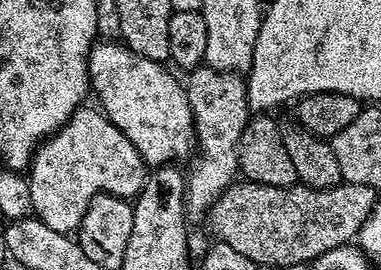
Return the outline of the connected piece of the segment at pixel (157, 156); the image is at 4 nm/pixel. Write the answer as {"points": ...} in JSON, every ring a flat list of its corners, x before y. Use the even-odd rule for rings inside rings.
{"points":[[96,42,91,49,91,55,87,58,87,78,90,90,93,95,99,98,98,106,109,122,117,125,129,141,141,153,143,162,152,168,174,164,175,159,183,159,187,154,190,156,196,150,195,142,195,122,193,113,189,109,189,97,187,88,182,82,175,80,174,70,166,71,167,68,162,62,157,60,147,60,139,56,122,42]]}

